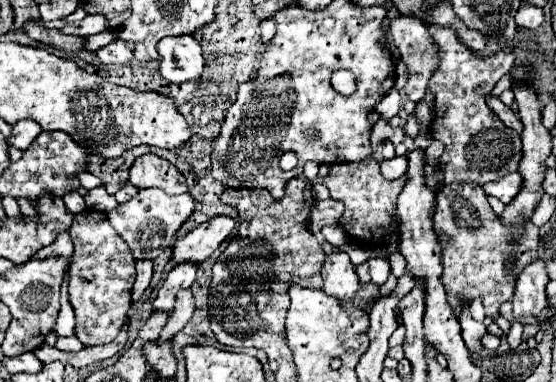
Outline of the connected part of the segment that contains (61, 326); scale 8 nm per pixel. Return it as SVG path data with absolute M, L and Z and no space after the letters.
M68 276L64 278L64 286L62 286L62 296L60 296L60 302L62 302L62 308L60 308L60 314L58 314L58 320L54 324L54 332L56 336L70 336L74 334L74 310L68 302L68 294L66 294L66 286L68 286Z

